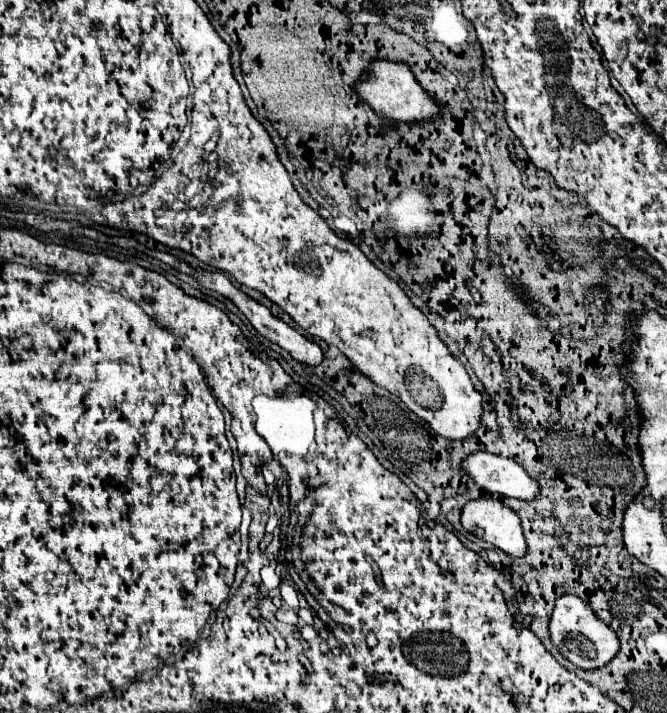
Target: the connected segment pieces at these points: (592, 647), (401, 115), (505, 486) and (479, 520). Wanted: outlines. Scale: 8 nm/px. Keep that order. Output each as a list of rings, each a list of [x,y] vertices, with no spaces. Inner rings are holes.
[[[577,596],[557,598],[555,610],[553,610],[553,616],[549,622],[549,632],[551,632],[553,642],[561,650],[561,654],[583,670],[595,670],[595,668],[607,666],[609,660],[613,660],[613,656],[617,656],[619,646],[621,646],[617,634],[613,634],[613,630],[609,630],[609,626],[605,626],[597,618],[597,614],[589,606],[589,602],[585,602]]]
[[[377,60],[371,64],[371,70],[367,72],[367,80],[357,84],[357,94],[381,116],[385,118],[387,126],[393,126],[397,122],[421,122],[429,120],[433,114],[439,112],[437,102],[419,86],[415,76],[405,64],[399,62],[387,62]]]
[[[475,452],[463,460],[463,470],[485,490],[497,492],[505,498],[533,500],[539,498],[541,486],[537,480],[529,478],[521,464],[511,458]]]
[[[471,500],[465,504],[461,524],[471,534],[497,546],[513,558],[525,556],[527,542],[519,516],[497,500]]]

